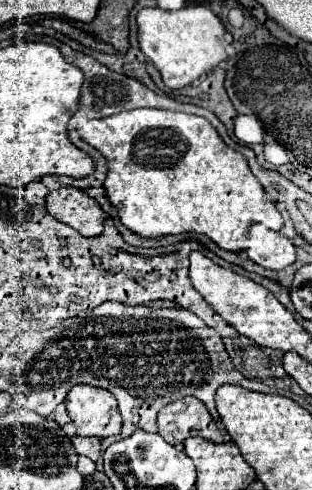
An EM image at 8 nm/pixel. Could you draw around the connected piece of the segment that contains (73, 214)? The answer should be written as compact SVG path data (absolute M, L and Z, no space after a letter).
M59 187L47 197L47 211L61 223L71 225L83 237L95 237L103 231L103 211L83 189Z

